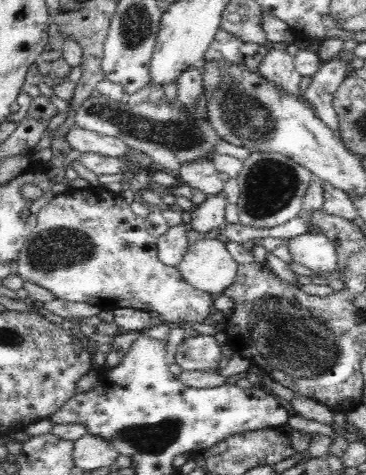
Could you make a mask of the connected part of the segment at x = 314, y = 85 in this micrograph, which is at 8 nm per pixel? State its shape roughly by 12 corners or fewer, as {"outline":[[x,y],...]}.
{"outline":[[343,60],[326,62],[301,98],[334,132],[339,118],[334,92],[347,76]]}

